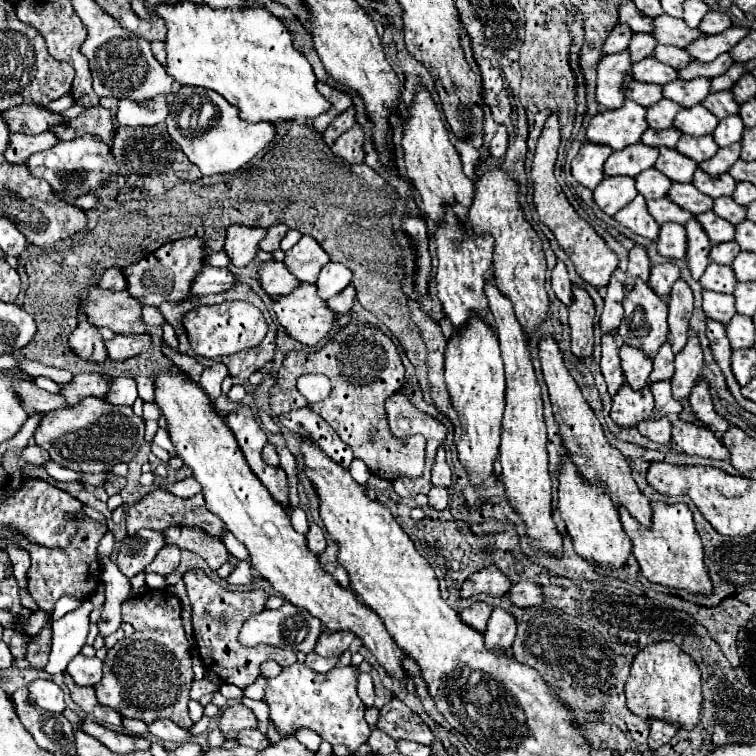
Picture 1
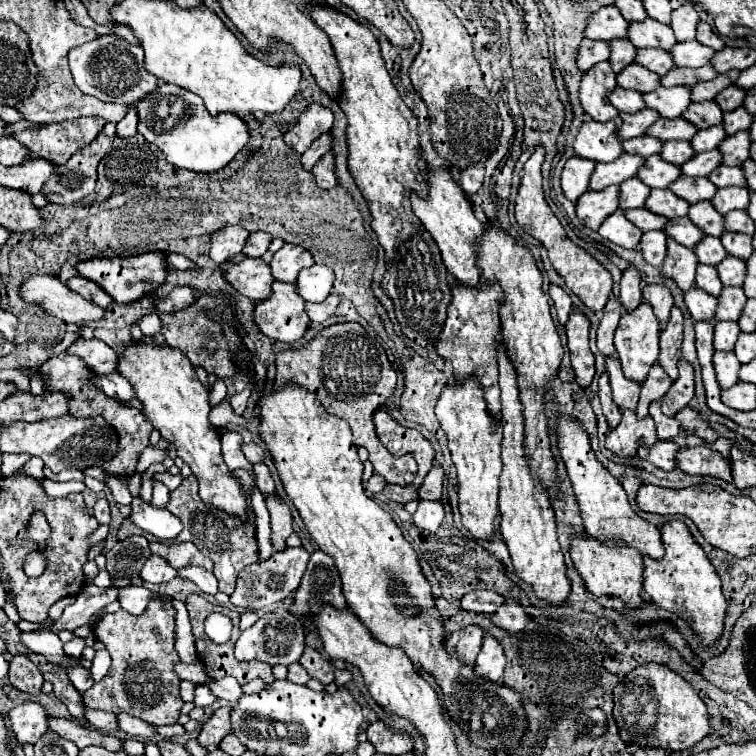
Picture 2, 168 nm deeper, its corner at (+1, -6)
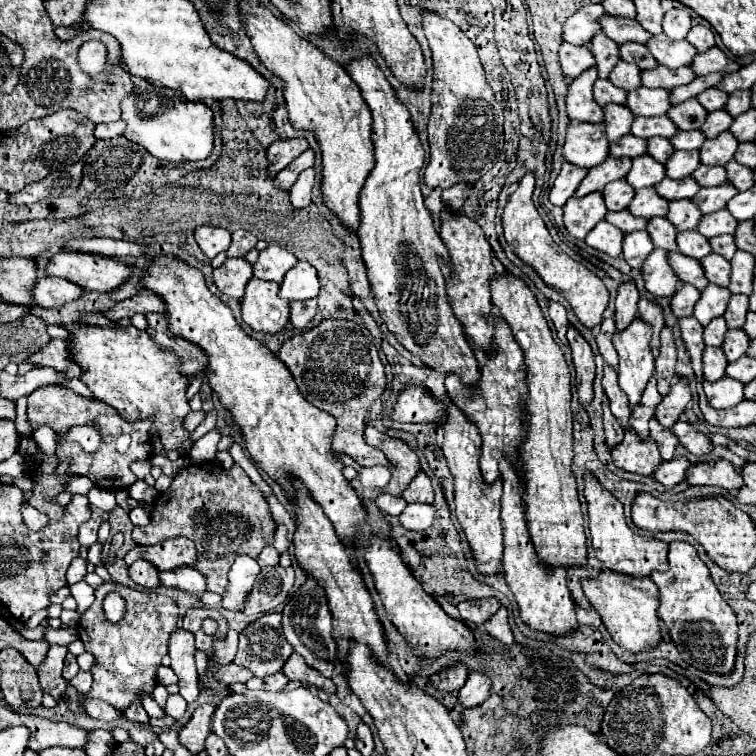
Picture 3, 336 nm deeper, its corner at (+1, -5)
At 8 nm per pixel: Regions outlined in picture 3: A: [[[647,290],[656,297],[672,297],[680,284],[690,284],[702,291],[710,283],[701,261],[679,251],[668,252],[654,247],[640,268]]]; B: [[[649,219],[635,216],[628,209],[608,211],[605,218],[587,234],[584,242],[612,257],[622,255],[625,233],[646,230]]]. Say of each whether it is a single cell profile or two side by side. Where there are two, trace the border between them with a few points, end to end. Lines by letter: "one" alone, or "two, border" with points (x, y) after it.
A: two, border (669, 252), (667, 262), (682, 282)
B: two, border (603, 219), (606, 219), (624, 233)

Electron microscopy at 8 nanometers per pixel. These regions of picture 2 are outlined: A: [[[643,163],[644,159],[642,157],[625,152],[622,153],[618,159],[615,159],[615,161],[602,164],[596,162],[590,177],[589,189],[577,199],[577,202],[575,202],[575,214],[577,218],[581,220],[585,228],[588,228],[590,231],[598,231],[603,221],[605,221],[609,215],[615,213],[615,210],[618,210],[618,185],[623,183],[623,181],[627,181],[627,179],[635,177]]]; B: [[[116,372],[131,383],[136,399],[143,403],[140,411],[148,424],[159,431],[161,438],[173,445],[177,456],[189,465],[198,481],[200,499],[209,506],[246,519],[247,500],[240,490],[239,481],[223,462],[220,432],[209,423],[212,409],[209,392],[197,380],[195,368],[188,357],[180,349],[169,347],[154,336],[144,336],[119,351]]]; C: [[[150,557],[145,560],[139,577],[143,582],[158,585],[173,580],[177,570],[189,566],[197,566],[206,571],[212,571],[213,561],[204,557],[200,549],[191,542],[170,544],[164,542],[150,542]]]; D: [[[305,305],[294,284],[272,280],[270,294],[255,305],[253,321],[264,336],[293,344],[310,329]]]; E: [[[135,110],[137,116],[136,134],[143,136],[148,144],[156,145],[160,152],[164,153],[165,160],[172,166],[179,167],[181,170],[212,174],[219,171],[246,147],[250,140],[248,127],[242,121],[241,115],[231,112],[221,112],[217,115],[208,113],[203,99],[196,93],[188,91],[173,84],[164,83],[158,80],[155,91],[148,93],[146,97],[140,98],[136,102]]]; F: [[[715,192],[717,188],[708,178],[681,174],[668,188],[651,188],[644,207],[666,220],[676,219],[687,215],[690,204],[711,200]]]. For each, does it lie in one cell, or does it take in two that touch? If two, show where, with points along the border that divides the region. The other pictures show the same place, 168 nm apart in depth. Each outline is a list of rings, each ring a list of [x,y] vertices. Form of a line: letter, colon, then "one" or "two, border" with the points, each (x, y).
A: two, border (617, 186), (611, 184), (601, 190), (588, 190)
B: one
C: two, border (152, 554), (158, 554), (176, 570)
D: one
E: one
F: two, border (667, 188), (679, 196), (690, 203)

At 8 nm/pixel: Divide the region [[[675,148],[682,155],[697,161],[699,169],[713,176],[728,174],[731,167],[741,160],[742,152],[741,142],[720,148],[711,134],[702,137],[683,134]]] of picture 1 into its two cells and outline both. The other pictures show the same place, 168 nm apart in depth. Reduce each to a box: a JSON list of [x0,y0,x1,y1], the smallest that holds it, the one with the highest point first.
[[675,134,721,164],[698,142,742,176]]

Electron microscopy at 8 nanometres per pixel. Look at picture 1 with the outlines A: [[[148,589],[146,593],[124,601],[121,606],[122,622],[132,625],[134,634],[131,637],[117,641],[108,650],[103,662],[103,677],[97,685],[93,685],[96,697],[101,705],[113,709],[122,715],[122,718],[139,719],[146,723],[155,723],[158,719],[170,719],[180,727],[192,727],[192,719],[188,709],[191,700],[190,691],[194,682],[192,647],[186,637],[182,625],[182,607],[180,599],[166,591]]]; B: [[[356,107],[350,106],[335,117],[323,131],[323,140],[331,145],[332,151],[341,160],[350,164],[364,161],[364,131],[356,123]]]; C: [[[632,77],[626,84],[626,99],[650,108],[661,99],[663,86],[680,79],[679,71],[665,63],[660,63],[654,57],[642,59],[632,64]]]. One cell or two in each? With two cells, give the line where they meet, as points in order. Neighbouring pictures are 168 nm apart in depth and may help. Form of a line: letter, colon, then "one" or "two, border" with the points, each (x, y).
A: one
B: two, border (356, 124), (346, 130), (331, 146)
C: two, border (633, 80), (652, 82), (662, 86)

